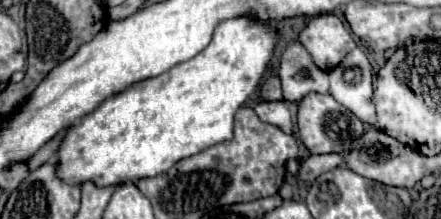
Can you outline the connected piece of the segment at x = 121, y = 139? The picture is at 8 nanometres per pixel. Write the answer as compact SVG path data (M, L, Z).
M232 18L222 22L216 28L212 42L196 54L196 58L176 64L172 70L150 78L148 82L140 82L140 86L132 86L132 90L124 90L124 94L116 94L116 98L108 98L108 102L102 102L92 114L74 124L56 150L56 176L72 186L92 182L98 188L138 182L142 178L154 178L168 172L182 158L230 140L234 114L256 90L272 60L274 44L276 30L268 28L264 22L256 22L252 18Z

